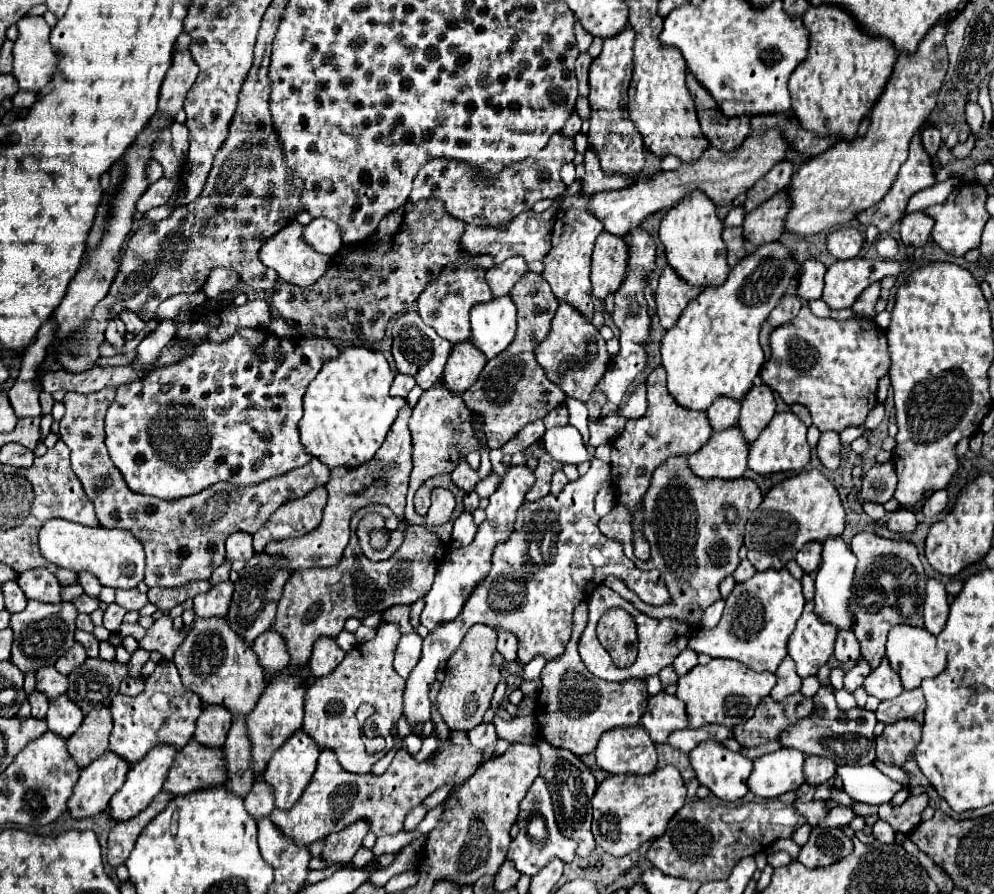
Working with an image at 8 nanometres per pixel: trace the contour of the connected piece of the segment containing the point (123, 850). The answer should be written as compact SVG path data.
M162 791L162 793L158 793L158 795L154 797L154 801L152 801L140 815L136 815L136 817L130 819L130 821L116 823L116 825L114 825L114 829L110 831L110 837L108 837L108 865L110 865L110 867L118 867L118 865L122 865L122 863L128 859L130 851L132 851L134 845L136 845L138 835L144 831L144 827L146 827L158 813L162 813L162 811L166 809L168 801L170 801L168 793Z

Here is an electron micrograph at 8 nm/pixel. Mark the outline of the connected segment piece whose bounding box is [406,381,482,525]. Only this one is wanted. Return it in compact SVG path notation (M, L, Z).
M440 381L424 391L418 405L410 417L410 435L412 435L412 473L410 473L410 489L408 489L408 503L406 503L406 521L412 525L424 525L424 517L414 511L412 497L418 487L436 475L448 475L456 469L460 459L470 451L480 451L480 441L472 427L472 413L466 409L462 397L452 397Z

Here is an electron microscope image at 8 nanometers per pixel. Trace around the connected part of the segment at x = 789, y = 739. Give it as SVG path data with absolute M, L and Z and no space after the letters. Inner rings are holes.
M816 695L814 711L808 717L802 717L800 721L796 721L794 725L786 727L778 739L780 745L798 749L804 755L828 757L828 759L836 761L836 765L866 765L866 763L874 761L876 755L874 755L872 731L876 727L876 717L872 711L854 707L846 713L834 711L830 717L822 717L822 715L828 715L828 713L824 713L824 707L820 709L820 695Z

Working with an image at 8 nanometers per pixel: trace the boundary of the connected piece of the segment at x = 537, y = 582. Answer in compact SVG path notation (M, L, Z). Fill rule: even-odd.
M594 459L590 471L578 481L568 483L564 493L522 505L524 527L514 531L504 545L496 547L492 571L484 579L484 585L472 593L456 621L440 625L436 633L430 633L424 639L422 659L412 669L404 689L404 717L410 729L430 721L432 705L428 689L434 681L434 673L442 661L452 657L468 629L476 623L488 625L496 631L514 633L518 637L518 663L526 665L536 655L542 655L548 663L562 655L570 641L574 607L588 601L590 593L602 585L608 575L622 579L648 605L658 607L670 603L662 573L658 569L640 571L628 557L624 557L618 541L604 537L594 527L594 495L582 497L582 491L598 491L598 475L610 475L610 465Z

